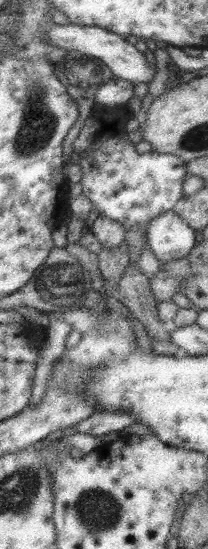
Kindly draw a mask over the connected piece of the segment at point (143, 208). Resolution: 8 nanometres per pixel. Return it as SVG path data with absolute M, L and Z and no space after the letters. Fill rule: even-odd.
M113 77L95 90L93 110L85 117L69 154L69 163L81 167L82 195L91 202L98 216L119 222L125 231L129 228L145 229L151 218L171 210L182 197L183 180L188 174L186 162L178 156L155 151L137 152L135 145L123 137L128 133L125 126L113 123L114 127L109 128L113 120L126 123L125 114L115 118L114 111L119 108L125 112L125 104L134 96L130 83Z

